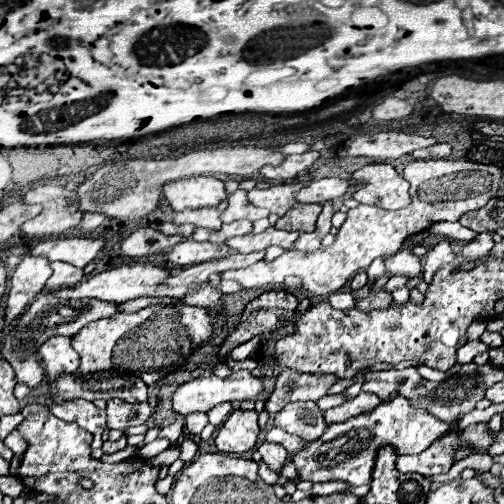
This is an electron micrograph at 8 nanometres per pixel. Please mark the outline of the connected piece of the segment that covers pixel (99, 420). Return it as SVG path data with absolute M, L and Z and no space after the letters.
M72 400L66 404L54 404L50 406L50 412L66 422L76 422L80 428L94 434L94 442L102 444L100 436L106 428L106 412L96 408L92 402L86 400Z

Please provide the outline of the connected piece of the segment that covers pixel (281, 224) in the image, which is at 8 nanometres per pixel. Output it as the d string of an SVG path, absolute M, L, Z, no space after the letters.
M304 204L302 208L292 208L282 218L278 218L274 228L312 232L316 228L316 218L318 218L320 210L322 210L322 206L318 206L318 204Z

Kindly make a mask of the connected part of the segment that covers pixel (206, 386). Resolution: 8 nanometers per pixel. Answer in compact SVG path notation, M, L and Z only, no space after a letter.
M238 370L228 378L202 376L178 386L172 396L172 412L188 416L192 412L208 412L220 402L242 402L258 398L262 378L254 378L248 370Z

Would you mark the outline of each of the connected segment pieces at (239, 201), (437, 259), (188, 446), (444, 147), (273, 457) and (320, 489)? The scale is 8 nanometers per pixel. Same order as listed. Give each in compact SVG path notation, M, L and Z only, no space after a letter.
M236 190L234 194L230 194L228 198L228 208L222 212L222 220L224 222L234 222L234 220L240 220L240 218L248 218L248 220L258 220L258 218L264 218L268 216L270 212L268 210L262 210L262 208L256 208L248 202L246 198L246 190Z
M440 242L440 244L436 244L428 254L426 254L426 260L424 260L424 268L422 268L422 276L424 276L424 282L432 282L432 276L434 276L434 272L440 268L440 266L444 266L444 264L448 264L448 262L452 262L454 260L454 252L452 252L452 246L450 246L450 242Z
M190 438L183 441L180 446L180 459L189 462L198 452L198 445Z
M440 142L440 144L434 144L424 150L414 150L412 156L414 158L448 158L450 152L452 152L452 146L446 142Z
M264 442L264 444L258 448L258 452L262 454L262 462L264 462L270 470L274 470L276 474L282 472L284 464L286 464L288 458L290 458L290 454L288 454L280 444L270 444L270 442Z
M324 482L324 484L314 484L312 494L314 496L326 496L334 492L346 492L350 486L346 482Z

